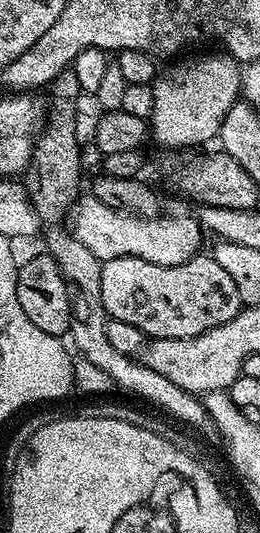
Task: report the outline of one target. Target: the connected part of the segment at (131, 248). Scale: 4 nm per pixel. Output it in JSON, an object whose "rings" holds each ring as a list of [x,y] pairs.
{"rings":[[[93,194],[79,195],[68,213],[68,227],[74,237],[98,260],[111,260],[121,256],[144,258],[156,266],[180,266],[203,251],[204,229],[193,215],[190,216],[137,216],[134,212],[121,212]]]}

